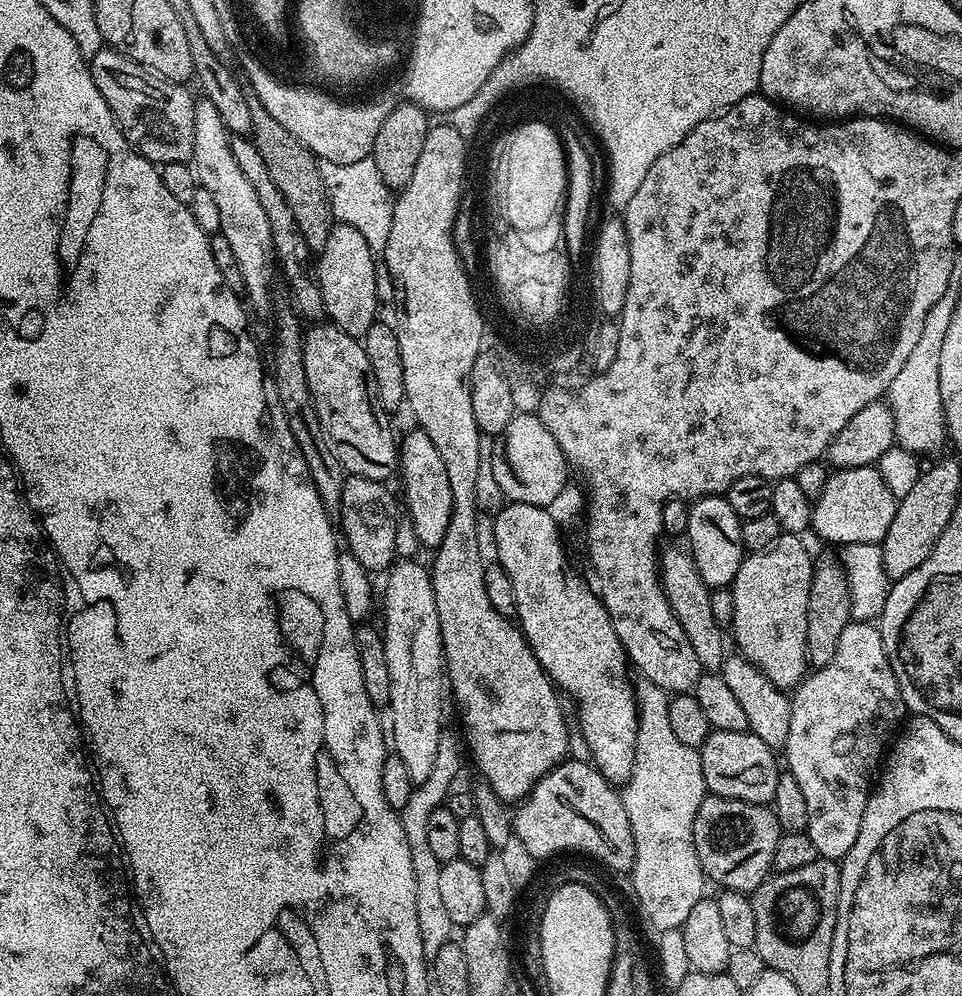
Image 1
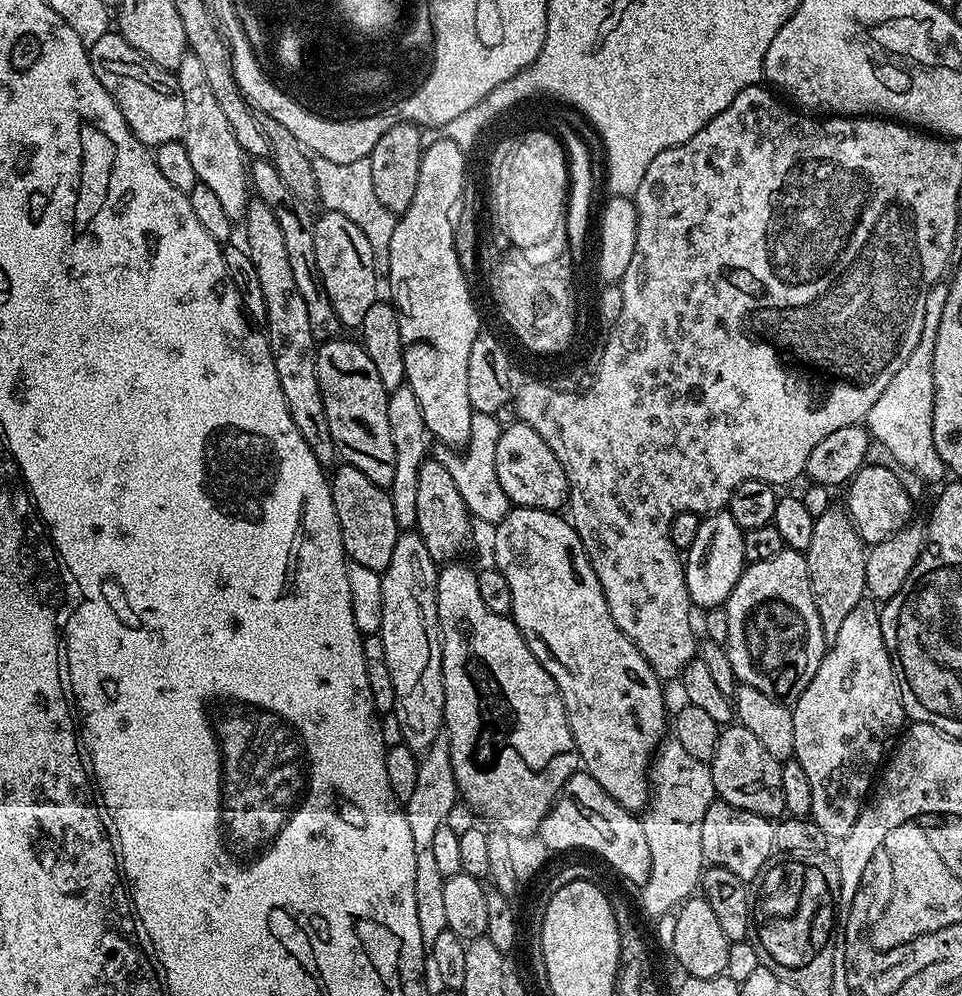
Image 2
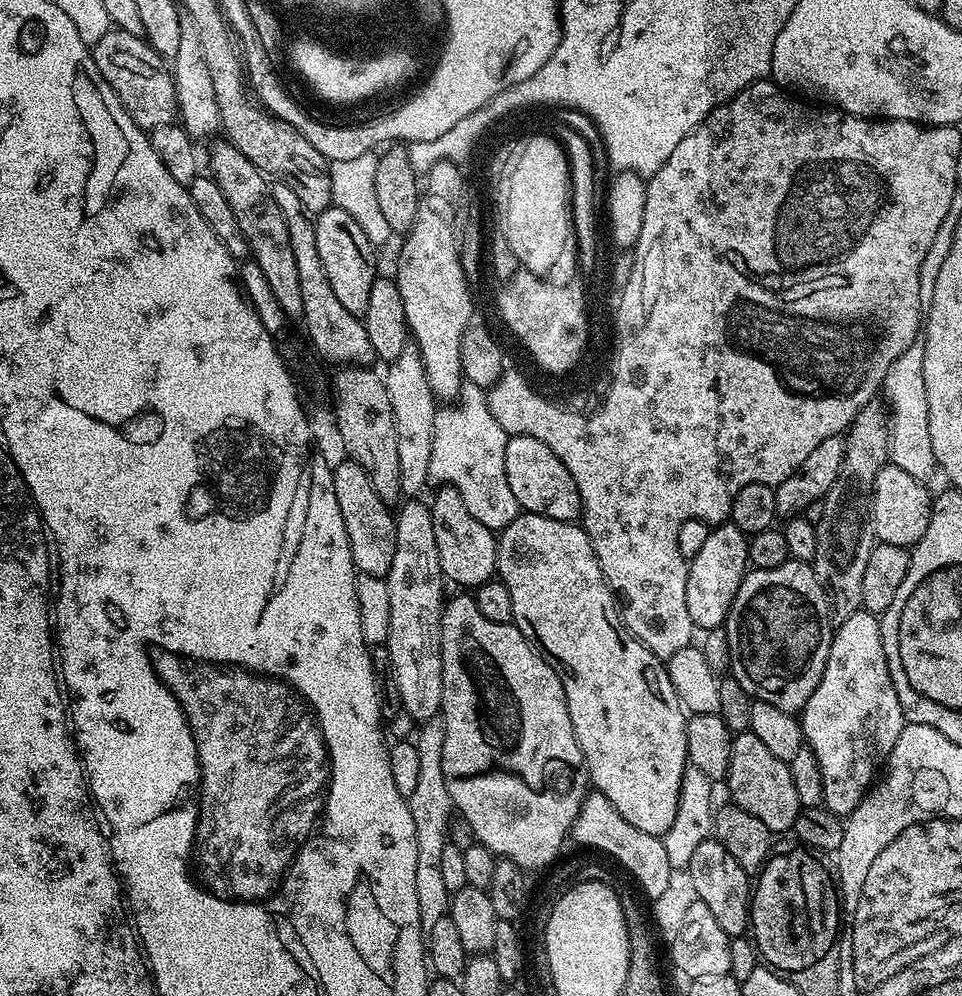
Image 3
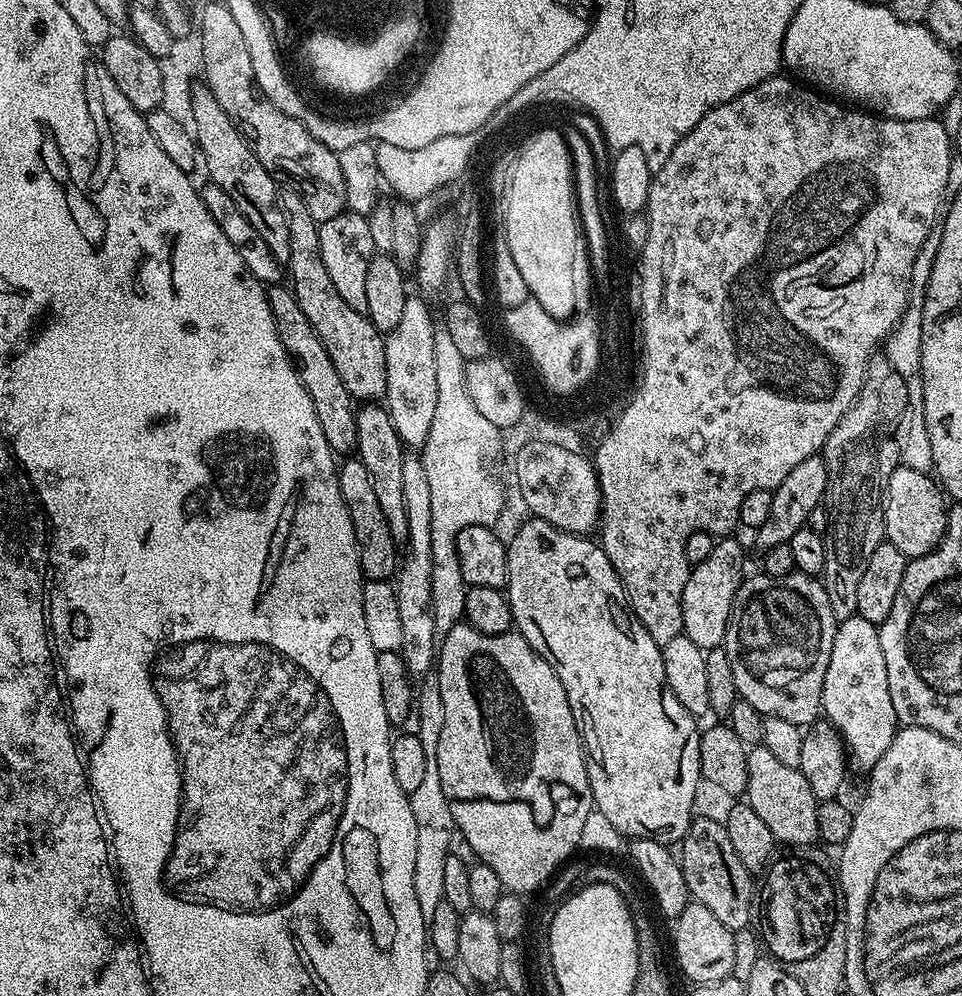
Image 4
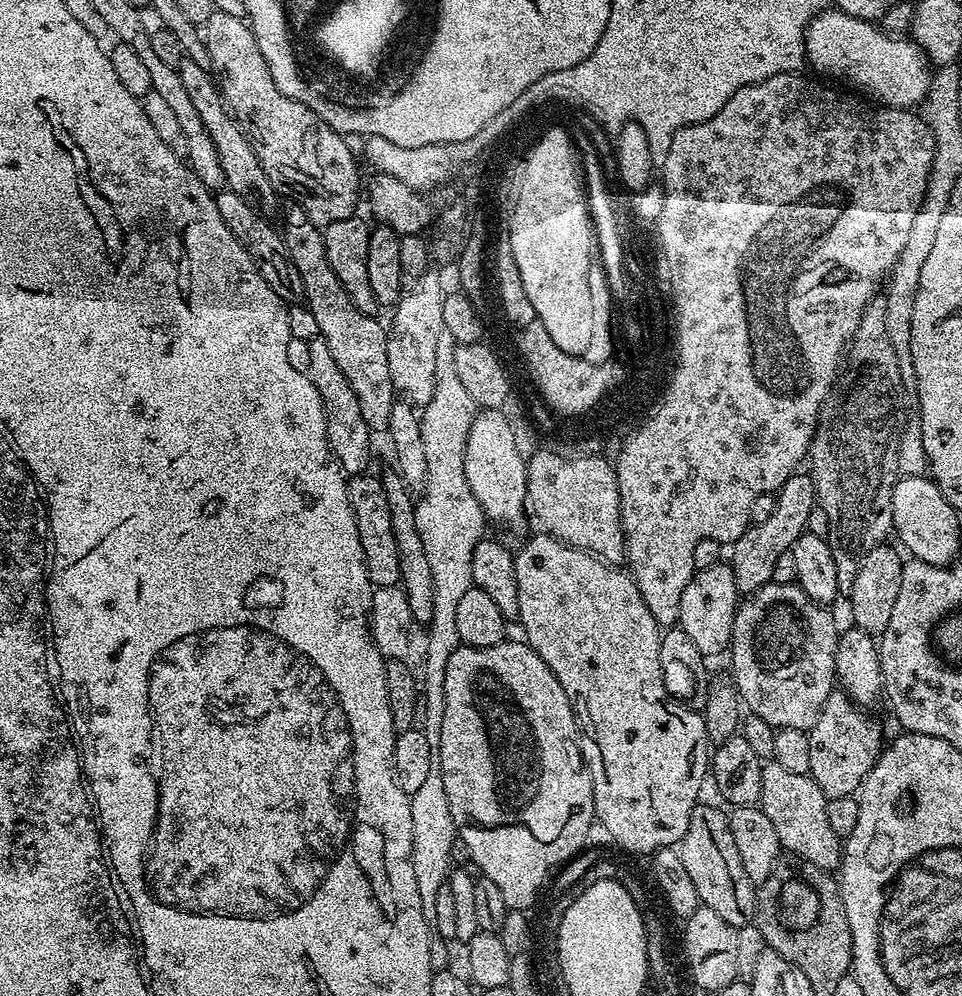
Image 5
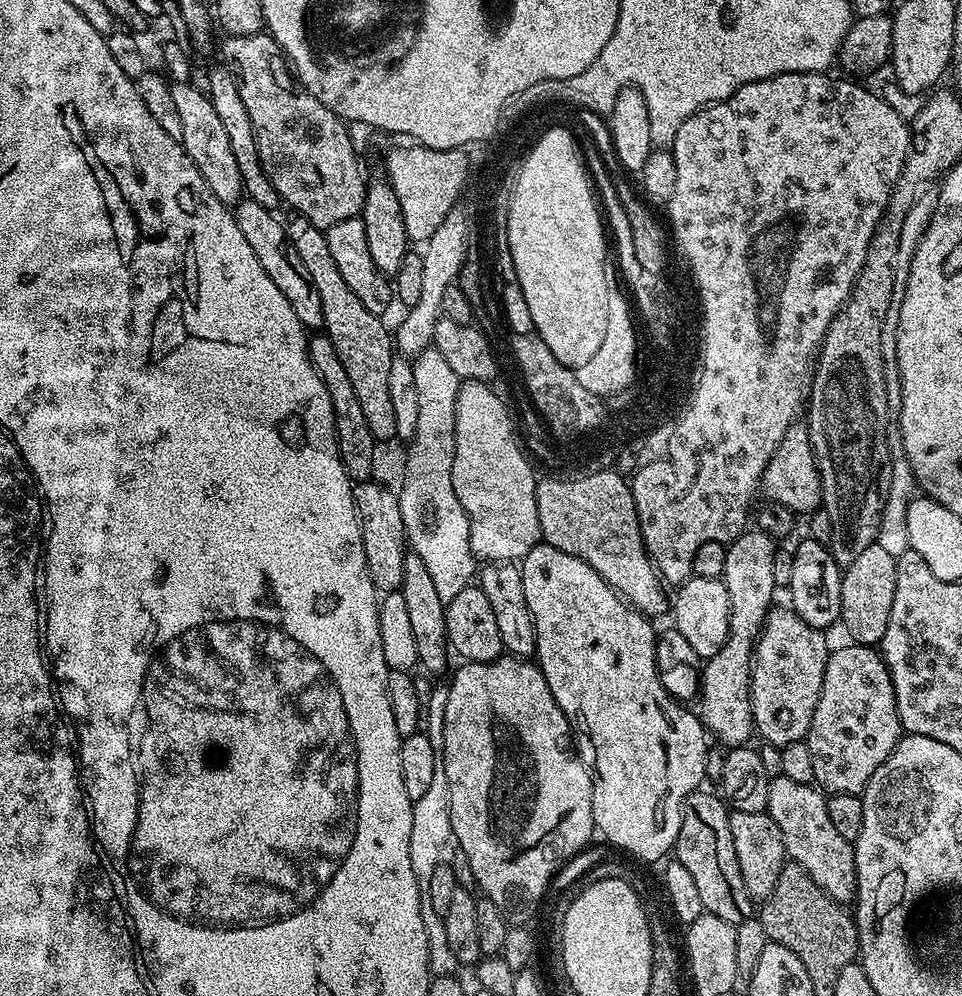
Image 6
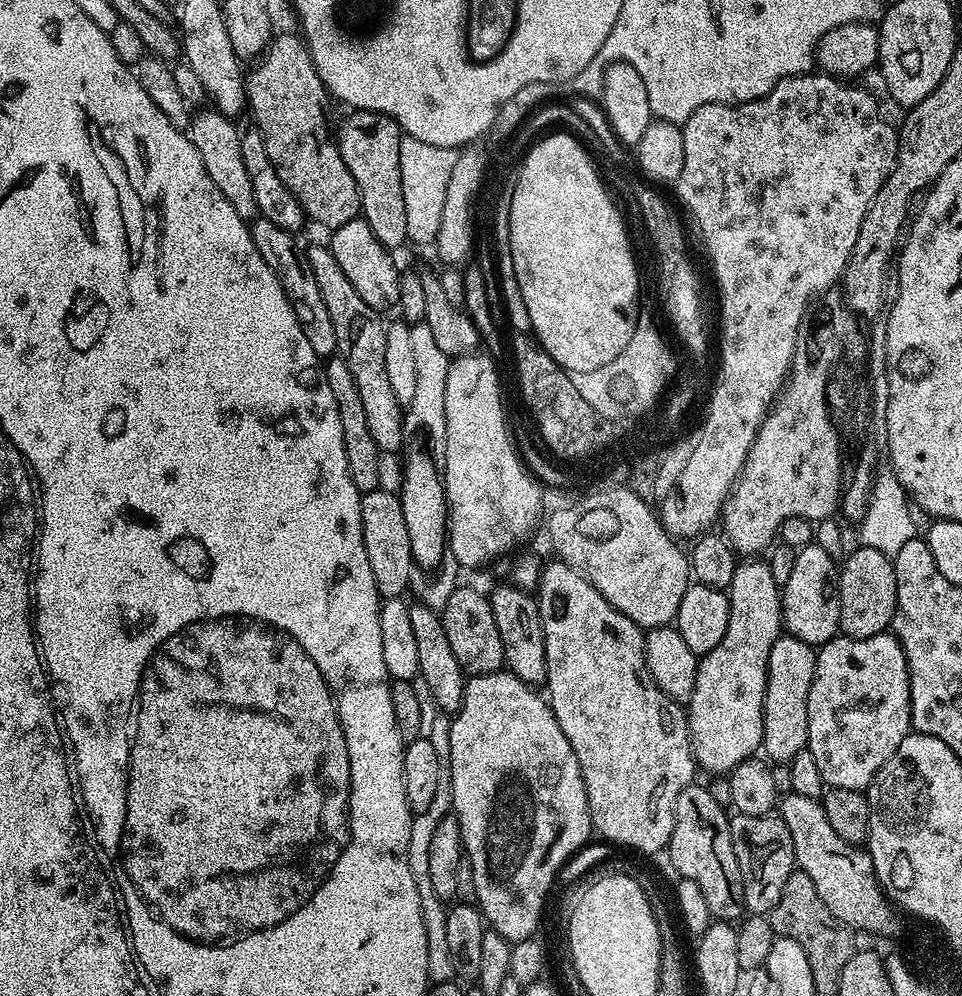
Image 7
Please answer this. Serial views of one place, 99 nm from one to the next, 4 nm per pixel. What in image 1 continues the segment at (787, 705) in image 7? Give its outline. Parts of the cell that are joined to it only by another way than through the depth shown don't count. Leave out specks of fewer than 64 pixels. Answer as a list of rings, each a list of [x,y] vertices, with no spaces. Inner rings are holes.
[[[781,534],[771,548],[761,552],[749,552],[744,557],[742,566],[730,585],[734,594],[734,618],[730,625],[730,636],[736,639],[739,655],[746,657],[750,663],[774,686],[792,690],[799,685],[809,671],[808,650],[806,646],[806,626],[808,625],[808,599],[814,556],[804,549],[799,535]]]

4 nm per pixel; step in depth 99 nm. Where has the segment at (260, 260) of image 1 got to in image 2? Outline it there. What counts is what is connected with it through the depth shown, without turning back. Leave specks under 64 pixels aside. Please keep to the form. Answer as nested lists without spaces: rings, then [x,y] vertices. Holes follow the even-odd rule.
[[[188,51],[182,62],[178,62],[174,75],[178,82],[178,90],[182,90],[182,103],[186,109],[186,126],[182,139],[186,146],[186,154],[190,154],[190,162],[194,165],[197,181],[210,186],[210,191],[226,209],[226,218],[233,222],[243,221],[248,214],[250,199],[250,172],[246,167],[246,153],[238,146],[234,130],[230,130],[230,121],[206,79],[202,61],[194,58],[194,54]]]

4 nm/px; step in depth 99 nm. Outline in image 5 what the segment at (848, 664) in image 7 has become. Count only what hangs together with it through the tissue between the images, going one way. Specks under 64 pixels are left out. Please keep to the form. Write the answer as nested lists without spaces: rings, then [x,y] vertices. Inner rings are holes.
[[[833,690],[818,714],[818,722],[814,722],[814,726],[807,731],[810,738],[810,775],[829,800],[853,795],[864,783],[865,776],[876,765],[885,747],[886,740],[880,737],[879,722],[871,720],[864,712],[867,711],[861,710],[856,701],[849,698],[843,690]]]

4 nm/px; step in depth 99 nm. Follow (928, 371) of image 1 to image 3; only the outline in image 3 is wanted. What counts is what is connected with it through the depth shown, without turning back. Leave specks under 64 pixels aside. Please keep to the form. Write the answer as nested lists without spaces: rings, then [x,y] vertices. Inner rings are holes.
[[[917,342],[908,347],[886,370],[882,388],[892,399],[890,408],[890,423],[888,426],[888,447],[891,463],[898,466],[898,470],[906,470],[910,478],[931,481],[932,475],[937,475],[934,446],[930,446],[930,410],[926,406],[926,378],[922,374],[924,361],[923,343]]]

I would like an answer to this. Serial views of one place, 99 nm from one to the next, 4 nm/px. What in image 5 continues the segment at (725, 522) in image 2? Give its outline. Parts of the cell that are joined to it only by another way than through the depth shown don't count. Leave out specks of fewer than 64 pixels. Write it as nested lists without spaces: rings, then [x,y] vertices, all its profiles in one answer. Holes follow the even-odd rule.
[[[721,562],[709,568],[699,569],[682,594],[682,606],[678,626],[698,646],[705,658],[712,658],[719,652],[727,653],[732,643],[734,618],[738,607],[738,593],[734,582],[731,563]]]

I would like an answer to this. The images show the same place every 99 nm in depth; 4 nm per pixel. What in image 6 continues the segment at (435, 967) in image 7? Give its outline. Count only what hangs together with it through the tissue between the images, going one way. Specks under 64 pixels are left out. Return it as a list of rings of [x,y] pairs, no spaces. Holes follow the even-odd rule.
[[[443,759],[434,762],[434,778],[422,798],[413,800],[412,817],[410,818],[410,866],[414,866],[416,881],[420,887],[420,909],[422,910],[422,926],[426,926],[426,942],[428,943],[428,971],[433,977],[456,976],[458,965],[454,953],[450,951],[450,941],[446,938],[444,918],[434,910],[430,899],[430,874],[445,859],[444,851],[448,843],[453,843],[452,823],[450,822],[450,794],[448,779]]]

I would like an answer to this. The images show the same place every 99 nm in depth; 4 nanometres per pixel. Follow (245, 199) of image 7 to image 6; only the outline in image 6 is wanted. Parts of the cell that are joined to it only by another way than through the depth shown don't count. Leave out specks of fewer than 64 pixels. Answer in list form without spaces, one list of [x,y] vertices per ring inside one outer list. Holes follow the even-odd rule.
[[[173,83],[170,90],[170,98],[174,98],[174,107],[182,121],[182,138],[186,154],[198,166],[198,174],[210,186],[214,198],[222,203],[235,206],[245,199],[244,183],[242,174],[238,170],[238,161],[234,159],[234,149],[230,146],[230,137],[222,126],[222,118],[214,110],[214,102],[208,97],[203,87],[195,88],[195,83],[186,84]]]

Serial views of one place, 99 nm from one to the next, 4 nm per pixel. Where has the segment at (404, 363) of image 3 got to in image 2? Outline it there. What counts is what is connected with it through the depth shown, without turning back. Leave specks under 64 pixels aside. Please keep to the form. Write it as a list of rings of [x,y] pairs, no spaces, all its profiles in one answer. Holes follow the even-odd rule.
[[[407,386],[395,388],[388,394],[388,417],[390,418],[390,438],[394,438],[394,482],[390,495],[394,502],[394,518],[402,530],[416,527],[418,518],[418,470],[429,455],[428,440],[430,433],[422,418],[422,406],[418,406],[418,398],[414,398],[414,390]]]

